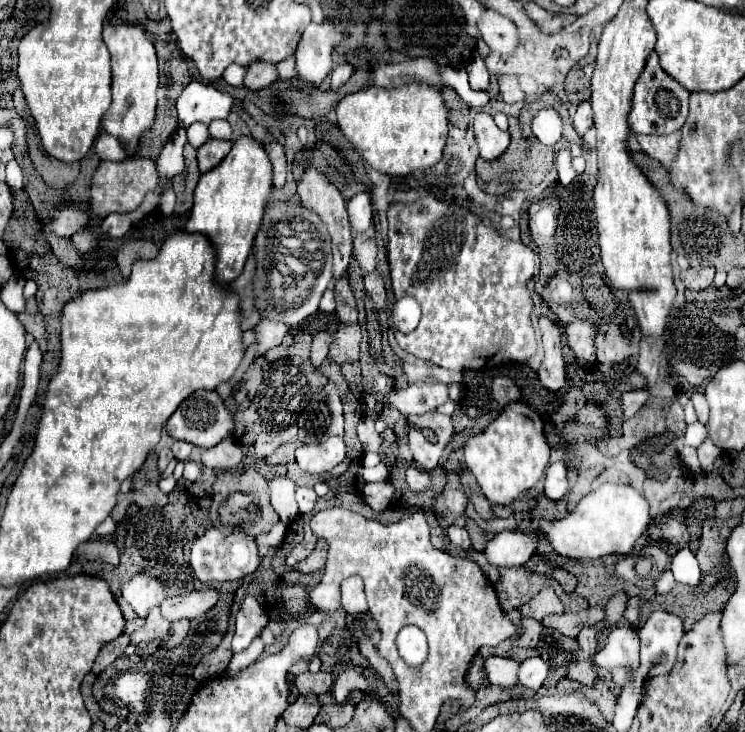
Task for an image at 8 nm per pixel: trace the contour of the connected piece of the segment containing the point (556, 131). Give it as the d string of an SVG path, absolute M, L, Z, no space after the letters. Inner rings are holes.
M542 109L532 121L532 131L536 139L548 147L554 147L562 137L562 121L554 109Z

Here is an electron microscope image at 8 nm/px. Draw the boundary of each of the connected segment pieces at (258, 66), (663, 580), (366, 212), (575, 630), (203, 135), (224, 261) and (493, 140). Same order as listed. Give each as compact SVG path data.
M252 61L248 67L246 67L246 75L244 75L244 85L248 89L262 89L262 87L268 87L272 81L276 81L278 75L276 75L276 69L272 63L266 63L266 61Z
M664 571L662 577L656 581L656 593L658 593L658 595L666 595L666 593L672 591L674 585L676 585L676 581L674 581L674 577L672 577L672 571Z
M358 193L354 195L348 205L348 219L350 219L350 227L354 233L364 233L368 231L368 227L372 225L372 207L370 207L370 195L368 193Z
M578 611L578 613L562 613L562 615L548 615L544 617L544 625L560 631L566 637L576 637L582 627L594 625L602 619L602 615L594 615L594 611Z
M192 123L188 129L186 129L186 137L188 137L188 143L198 149L210 135L208 135L208 127L202 125L202 123Z
M242 135L232 143L230 153L222 163L212 171L204 173L194 191L192 215L186 223L186 231L204 233L218 251L218 275L222 283L232 283L244 269L246 257L252 249L254 237L262 225L270 195L272 195L272 163L264 145L250 137Z
M478 113L474 117L474 135L480 149L480 157L486 161L498 159L508 149L510 143L510 135L498 129L492 115L488 113Z

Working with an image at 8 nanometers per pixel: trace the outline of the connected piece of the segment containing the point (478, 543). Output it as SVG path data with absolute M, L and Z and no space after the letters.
M466 519L466 529L468 529L468 533L470 533L472 547L474 547L476 551L482 551L482 549L484 549L484 545L486 545L486 541L488 541L486 531L484 531L484 529L480 529L480 527L476 525L476 521L472 521L472 519Z

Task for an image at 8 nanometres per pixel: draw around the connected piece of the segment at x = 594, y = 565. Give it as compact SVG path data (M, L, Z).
M544 535L539 536L538 553L542 557L550 559L552 563L556 563L556 565L568 569L570 573L574 573L576 579L578 579L576 593L580 597L584 597L590 605L604 607L610 597L614 597L616 593L626 593L626 589L628 589L624 579L620 579L616 575L614 565L606 563L606 559L586 561L586 559L560 557L560 555L556 555L554 547L550 545Z

